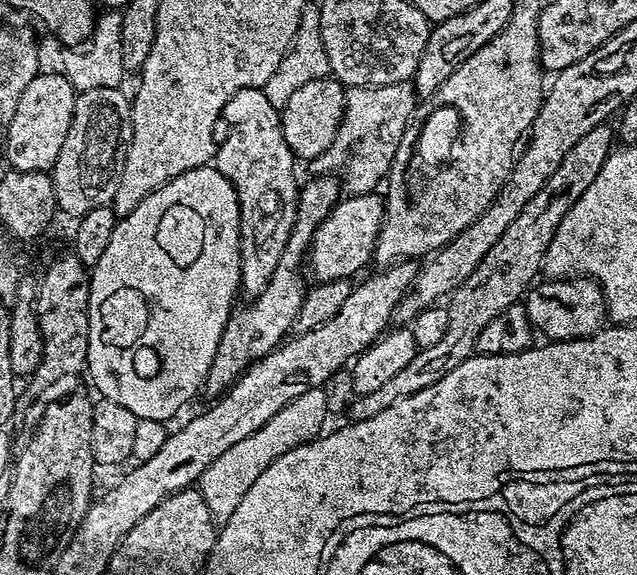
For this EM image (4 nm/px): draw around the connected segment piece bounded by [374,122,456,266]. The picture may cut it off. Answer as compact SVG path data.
M416 122L408 123L405 133L402 134L401 141L398 142L397 152L393 156L392 171L386 177L386 189L388 196L384 200L384 225L380 228L380 233L376 239L376 251L374 260L377 265L387 266L393 262L402 260L412 260L427 257L429 254L441 248L443 244L456 237L452 232L424 232L424 228L412 228L412 212L404 212L404 175L408 169L410 161L413 159L412 147L416 144L416 139L420 136L420 128Z

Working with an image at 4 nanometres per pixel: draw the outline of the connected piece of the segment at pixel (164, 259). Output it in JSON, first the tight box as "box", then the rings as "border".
{"box":[87,166,240,421],"border":[[[215,166],[195,168],[170,182],[166,182],[158,190],[154,190],[135,208],[129,216],[117,219],[114,234],[110,234],[110,246],[106,246],[106,254],[98,258],[96,267],[91,269],[88,285],[88,321],[90,322],[90,346],[88,347],[87,375],[92,375],[99,395],[106,400],[118,402],[118,406],[126,406],[141,421],[168,420],[196,391],[200,383],[208,376],[212,368],[212,359],[220,348],[220,339],[224,336],[224,327],[229,327],[230,313],[233,311],[232,299],[240,288],[240,215],[238,214],[238,198],[234,186],[216,169]]]}

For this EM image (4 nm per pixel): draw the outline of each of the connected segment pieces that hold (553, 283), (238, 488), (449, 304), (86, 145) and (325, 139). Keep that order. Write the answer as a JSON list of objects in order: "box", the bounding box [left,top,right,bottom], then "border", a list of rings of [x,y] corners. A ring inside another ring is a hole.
[{"box":[523,274,608,341],"border":[[[576,274],[571,278],[548,278],[543,282],[545,284],[537,283],[527,293],[523,306],[528,311],[533,329],[539,335],[541,332],[545,341],[581,340],[605,327],[608,304],[604,301],[604,292],[598,281]]]},{"box":[198,389,329,522],"border":[[[324,389],[306,390],[306,394],[298,394],[294,402],[286,402],[286,406],[282,406],[282,410],[278,410],[278,414],[274,414],[274,418],[270,418],[266,426],[258,426],[254,434],[249,434],[248,437],[242,438],[242,442],[230,446],[230,450],[218,454],[218,458],[214,458],[214,462],[210,462],[206,470],[202,470],[198,481],[198,490],[202,498],[206,498],[206,506],[210,506],[212,519],[217,522],[228,520],[230,514],[238,510],[242,494],[246,494],[246,490],[254,486],[262,470],[266,470],[270,462],[282,458],[282,454],[308,444],[321,435],[323,428],[320,427],[329,416],[328,408],[324,404]]]},{"box":[346,123,616,421],"border":[[[609,123],[599,124],[589,133],[584,134],[570,148],[566,158],[562,160],[558,170],[550,174],[546,186],[522,206],[522,214],[510,222],[506,234],[498,238],[486,253],[486,258],[478,262],[474,274],[466,278],[466,282],[459,284],[455,292],[447,297],[446,307],[450,314],[450,322],[446,325],[446,334],[436,345],[422,348],[417,351],[414,358],[410,358],[410,366],[405,366],[398,374],[393,374],[379,390],[371,394],[356,396],[346,411],[349,421],[374,418],[374,414],[382,414],[382,410],[390,410],[394,402],[402,398],[410,398],[410,394],[418,394],[418,390],[426,390],[426,386],[434,386],[454,366],[466,362],[476,352],[478,334],[502,310],[512,304],[521,303],[522,297],[533,287],[534,281],[541,275],[544,266],[544,255],[568,211],[586,194],[590,182],[598,178],[598,170],[605,164],[606,158],[613,149],[616,134],[609,127]],[[614,140],[614,143],[612,144]],[[521,295],[521,296],[520,296]]]},{"box":[50,89,132,218],"border":[[[90,89],[80,92],[74,106],[74,118],[70,122],[70,130],[66,130],[66,142],[62,142],[62,150],[58,150],[58,158],[50,169],[56,207],[71,218],[84,216],[90,210],[111,205],[116,189],[116,179],[120,176],[120,165],[124,162],[124,154],[128,140],[132,136],[132,110],[129,97],[121,93],[121,89]]]},{"box":[280,78,345,161],"border":[[[335,78],[327,79],[305,79],[298,86],[298,90],[294,90],[294,94],[290,94],[290,102],[282,105],[280,125],[282,134],[286,138],[286,146],[290,146],[293,156],[301,161],[315,160],[332,145],[344,117],[345,85]]]}]

